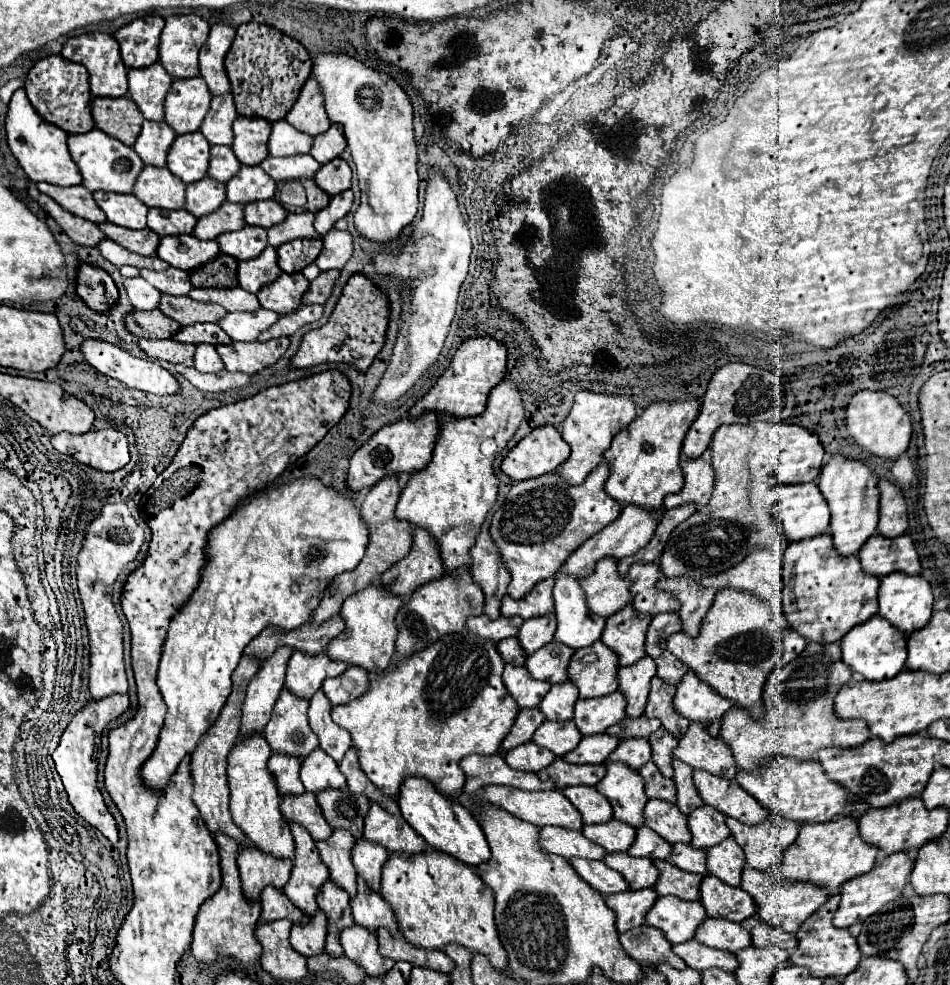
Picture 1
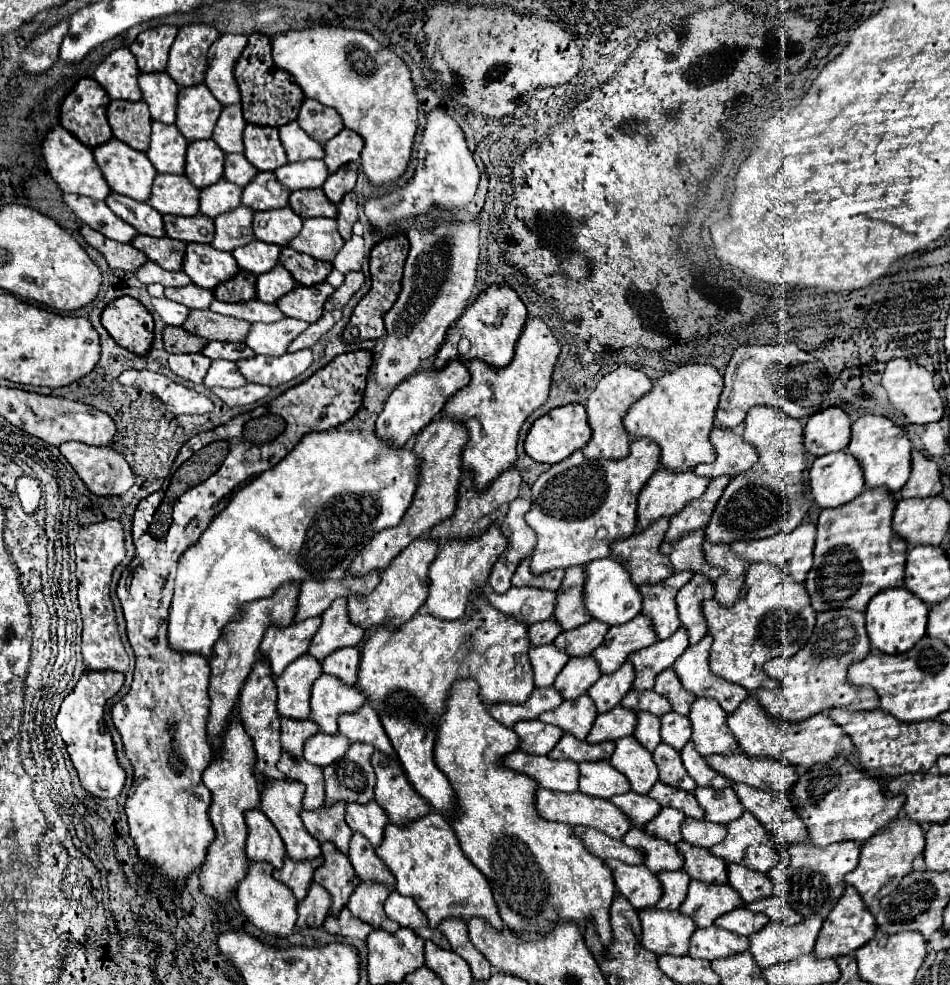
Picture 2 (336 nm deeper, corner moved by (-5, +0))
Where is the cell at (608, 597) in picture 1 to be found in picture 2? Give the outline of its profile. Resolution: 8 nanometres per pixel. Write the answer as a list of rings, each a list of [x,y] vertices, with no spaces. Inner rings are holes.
[[[659,518],[649,528],[629,538],[615,540],[611,548],[611,556],[629,566],[633,584],[637,586],[641,586],[643,582],[655,584],[673,574],[669,556],[661,554],[659,550],[665,538],[667,526],[669,526],[669,518]]]

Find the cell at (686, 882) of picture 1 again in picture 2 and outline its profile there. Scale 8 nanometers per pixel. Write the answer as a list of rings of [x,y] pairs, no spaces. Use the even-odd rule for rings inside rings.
[[[685,840],[677,844],[679,852],[685,856],[683,870],[693,878],[707,884],[727,884],[727,862],[713,856],[707,848],[693,846]]]

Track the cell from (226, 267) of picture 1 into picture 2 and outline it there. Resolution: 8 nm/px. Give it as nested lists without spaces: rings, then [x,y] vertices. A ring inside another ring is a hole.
[[[239,270],[231,280],[223,282],[223,286],[219,284],[213,290],[213,296],[221,302],[249,302],[249,300],[257,298],[255,282],[257,282],[255,274]]]

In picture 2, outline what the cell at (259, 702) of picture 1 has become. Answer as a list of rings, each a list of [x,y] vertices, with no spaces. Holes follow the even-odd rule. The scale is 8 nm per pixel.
[[[315,616],[303,622],[293,622],[285,628],[281,626],[267,628],[259,650],[261,656],[269,660],[275,676],[279,676],[287,668],[287,664],[297,660],[299,654],[307,652],[309,642],[315,636],[319,624],[321,624],[321,616]]]

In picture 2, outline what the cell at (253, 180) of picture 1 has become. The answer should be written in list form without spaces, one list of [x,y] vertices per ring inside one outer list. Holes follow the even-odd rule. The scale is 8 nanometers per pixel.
[[[259,172],[255,176],[255,180],[251,184],[245,186],[243,190],[243,198],[241,202],[247,206],[247,208],[253,208],[253,210],[275,210],[275,208],[285,208],[289,204],[289,194],[291,190],[289,188],[281,188],[281,190],[273,190],[271,184],[277,182],[275,174],[273,172]]]

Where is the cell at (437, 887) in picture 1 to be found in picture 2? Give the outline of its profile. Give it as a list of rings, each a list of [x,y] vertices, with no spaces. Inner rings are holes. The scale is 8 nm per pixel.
[[[429,812],[427,816],[413,820],[411,824],[387,824],[383,832],[383,844],[375,848],[383,858],[387,868],[397,880],[397,892],[415,900],[415,904],[429,918],[429,926],[437,928],[445,918],[473,918],[479,916],[491,922],[497,930],[503,930],[503,920],[497,912],[491,886],[487,878],[463,856],[451,824],[439,812]]]

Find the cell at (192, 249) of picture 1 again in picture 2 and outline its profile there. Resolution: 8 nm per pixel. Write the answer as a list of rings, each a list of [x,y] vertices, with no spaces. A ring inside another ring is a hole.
[[[187,244],[183,272],[193,284],[213,290],[217,284],[231,280],[239,272],[239,266],[229,252],[215,250],[211,244]]]

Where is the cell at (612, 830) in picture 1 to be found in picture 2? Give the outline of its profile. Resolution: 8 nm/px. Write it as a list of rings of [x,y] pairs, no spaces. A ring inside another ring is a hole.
[[[633,790],[621,794],[621,796],[613,796],[611,802],[615,806],[619,806],[633,822],[633,826],[641,828],[643,824],[647,824],[649,820],[653,820],[653,816],[659,814],[661,806],[659,802],[655,802],[651,796],[643,796],[643,794],[637,794]]]

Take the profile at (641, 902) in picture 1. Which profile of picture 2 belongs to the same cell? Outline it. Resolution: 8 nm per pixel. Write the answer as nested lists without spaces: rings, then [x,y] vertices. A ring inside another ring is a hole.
[[[663,870],[663,872],[657,874],[657,878],[663,884],[663,898],[661,898],[659,906],[655,906],[655,908],[677,910],[687,896],[687,886],[689,886],[691,878],[687,876],[685,870],[673,870],[673,872]]]

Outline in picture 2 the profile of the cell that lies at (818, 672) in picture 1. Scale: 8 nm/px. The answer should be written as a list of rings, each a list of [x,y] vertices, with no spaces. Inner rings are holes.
[[[831,610],[817,614],[817,626],[809,642],[789,658],[775,658],[765,664],[767,676],[775,678],[779,686],[775,690],[759,688],[755,692],[759,704],[775,718],[787,722],[803,722],[827,708],[843,706],[851,710],[871,710],[877,708],[879,700],[873,688],[851,686],[847,680],[847,668],[865,658],[871,650],[871,642],[865,630],[865,614],[859,610]],[[869,700],[869,702],[863,702]],[[859,702],[859,704],[857,704]]]

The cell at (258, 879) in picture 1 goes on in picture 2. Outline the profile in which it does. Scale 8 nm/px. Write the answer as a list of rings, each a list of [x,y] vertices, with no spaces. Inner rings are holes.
[[[255,808],[245,812],[245,824],[249,828],[247,858],[255,862],[269,862],[279,870],[285,858],[285,844],[271,820],[259,808]]]

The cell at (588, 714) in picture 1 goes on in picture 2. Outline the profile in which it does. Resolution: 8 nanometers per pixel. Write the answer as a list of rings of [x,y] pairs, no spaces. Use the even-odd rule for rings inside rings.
[[[623,662],[623,666],[617,672],[601,674],[601,678],[587,690],[587,694],[593,698],[597,712],[609,712],[615,708],[621,698],[631,690],[633,686],[633,668],[631,662]]]

